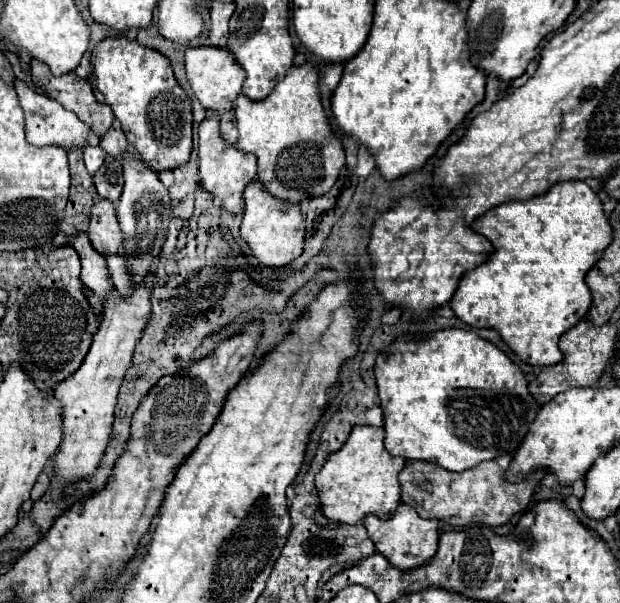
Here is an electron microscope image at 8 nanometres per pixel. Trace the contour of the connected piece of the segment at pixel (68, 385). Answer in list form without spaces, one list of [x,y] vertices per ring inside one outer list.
[[[146,277],[144,283],[134,287],[136,291],[132,297],[124,299],[114,293],[108,299],[102,309],[102,323],[94,335],[88,355],[84,357],[84,363],[72,377],[54,389],[54,397],[62,403],[62,443],[52,459],[52,467],[48,469],[52,477],[60,477],[66,483],[76,483],[92,477],[98,469],[110,439],[122,377],[132,361],[134,345],[138,343],[150,315],[150,287],[152,277]]]

